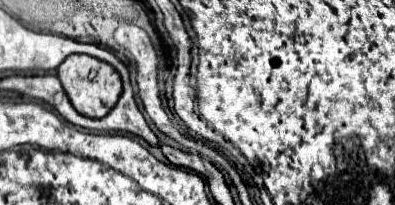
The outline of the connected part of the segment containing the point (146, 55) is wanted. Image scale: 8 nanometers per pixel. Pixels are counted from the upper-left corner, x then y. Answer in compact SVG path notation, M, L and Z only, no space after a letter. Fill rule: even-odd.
M124 23L124 25L120 25L120 27L116 29L114 39L118 41L118 45L120 45L120 47L124 47L126 51L130 51L130 53L132 53L132 57L136 59L136 65L138 65L138 87L140 87L140 106L143 106L142 103L144 103L143 108L146 109L148 116L145 113L145 110L142 111L142 113L144 113L144 118L147 119L146 121L148 125L149 123L152 124L148 119L152 119L152 121L154 121L154 125L156 125L164 135L168 135L168 137L172 137L174 141L178 141L184 149L190 149L190 151L202 151L202 149L208 149L204 143L194 141L194 139L184 137L182 133L178 133L178 131L174 129L174 125L170 123L170 119L168 119L168 115L166 115L166 111L164 111L164 107L162 107L160 89L158 89L158 53L155 45L148 36L148 33L146 33L142 27L138 27L138 25Z

